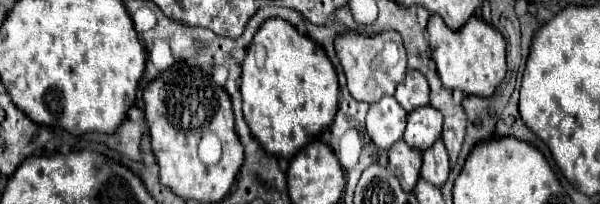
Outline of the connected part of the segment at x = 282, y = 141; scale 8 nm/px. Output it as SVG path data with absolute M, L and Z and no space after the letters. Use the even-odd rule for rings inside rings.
M282 18L266 20L256 32L240 78L244 120L266 154L292 158L296 150L318 140L338 110L338 76L326 52Z

